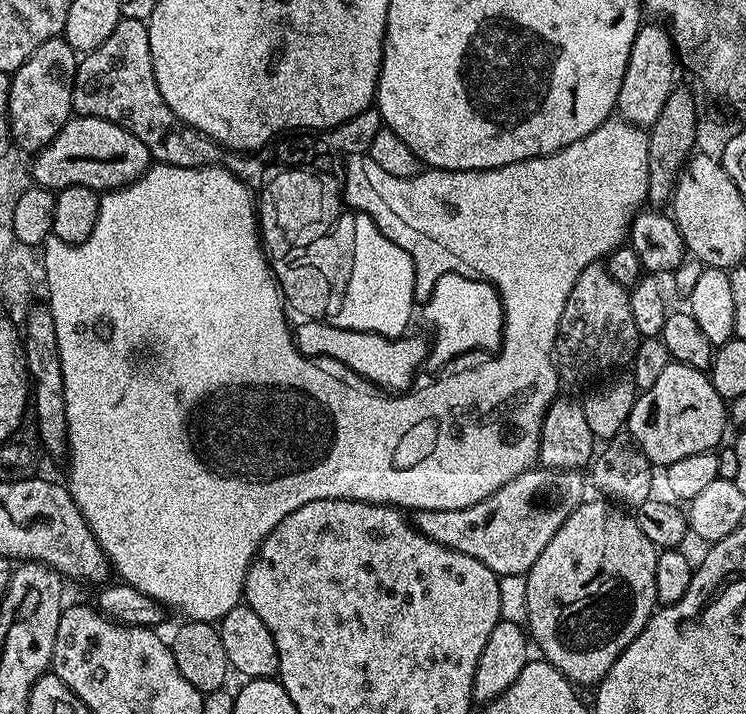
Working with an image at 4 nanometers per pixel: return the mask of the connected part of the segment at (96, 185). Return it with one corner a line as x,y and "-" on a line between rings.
73,115
62,130
31,161
33,181
39,187
59,190
70,186
93,188
97,194
125,188
153,163
150,150
122,126
93,116

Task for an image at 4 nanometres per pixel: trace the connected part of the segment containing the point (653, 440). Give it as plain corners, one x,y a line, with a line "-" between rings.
668,362
652,385
637,395
626,428
653,465
667,466
690,454
713,451
724,436
724,420
726,424
726,401
714,390
711,375
694,366

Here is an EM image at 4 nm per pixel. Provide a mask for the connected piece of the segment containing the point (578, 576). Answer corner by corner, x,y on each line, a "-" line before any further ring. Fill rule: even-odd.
604,498
589,499
566,518
558,534
550,538
538,562
526,573
528,602
527,631
540,647
539,655
553,664
573,685
595,686
614,666
614,662
638,638
648,619
658,607
654,586
654,566
658,549
642,534
635,515

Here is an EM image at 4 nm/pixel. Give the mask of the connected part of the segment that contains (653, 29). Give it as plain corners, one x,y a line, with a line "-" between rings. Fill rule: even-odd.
641,23
630,50
630,62
626,62
626,74
622,78
622,90
618,90
616,108
623,119
648,130
662,112
672,90
677,87
676,68
678,57
672,42
671,31
663,23

